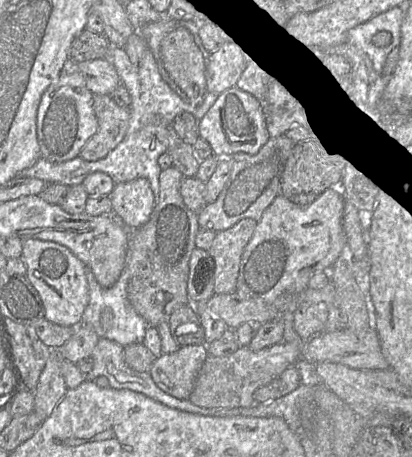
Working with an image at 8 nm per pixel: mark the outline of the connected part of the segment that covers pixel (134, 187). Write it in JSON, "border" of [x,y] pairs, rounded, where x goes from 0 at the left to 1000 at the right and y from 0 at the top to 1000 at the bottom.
{"border":[[[354,389],[284,400],[265,429],[272,462],[311,501],[335,501],[354,490],[376,453],[376,431]]]}

